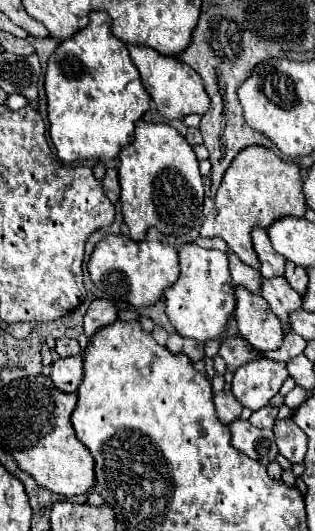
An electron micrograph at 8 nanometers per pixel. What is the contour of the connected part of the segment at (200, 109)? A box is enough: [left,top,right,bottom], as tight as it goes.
[128,46,210,120]

